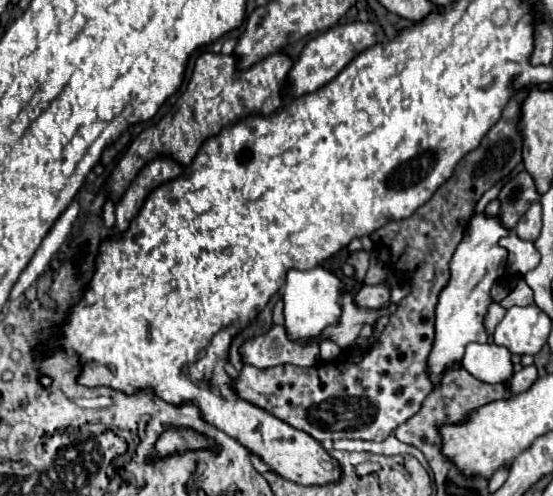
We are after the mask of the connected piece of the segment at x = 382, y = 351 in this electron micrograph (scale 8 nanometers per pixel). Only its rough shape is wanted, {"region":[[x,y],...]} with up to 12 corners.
{"region":[[511,98],[413,216],[371,234],[413,292],[359,364],[245,364],[315,440],[381,442],[433,390],[437,296],[475,202],[521,162]]}

